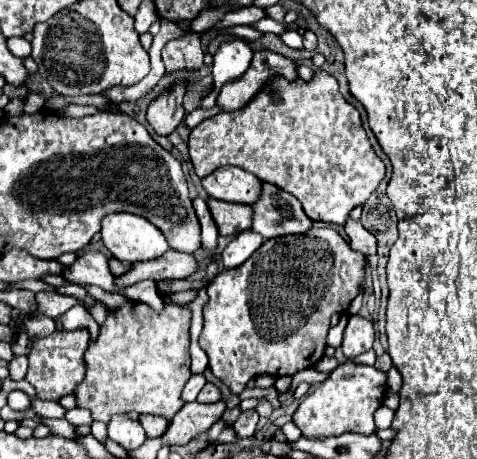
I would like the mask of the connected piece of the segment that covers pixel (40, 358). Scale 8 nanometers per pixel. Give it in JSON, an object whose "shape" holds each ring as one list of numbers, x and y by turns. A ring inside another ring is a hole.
{"shape":[[86,328,80,330,56,330,46,338,40,338,32,344,32,350,28,354,30,366,26,380,36,388,36,394,42,400,58,400,64,394,72,394,72,390,82,382,84,378,84,350,88,346,90,334]]}

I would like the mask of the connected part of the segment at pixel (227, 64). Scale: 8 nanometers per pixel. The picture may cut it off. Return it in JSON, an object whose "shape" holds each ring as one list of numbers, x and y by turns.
{"shape":[[244,40,224,42,214,54,214,66,212,66,214,86,220,90,224,84,238,80,248,70,252,56,254,52]]}

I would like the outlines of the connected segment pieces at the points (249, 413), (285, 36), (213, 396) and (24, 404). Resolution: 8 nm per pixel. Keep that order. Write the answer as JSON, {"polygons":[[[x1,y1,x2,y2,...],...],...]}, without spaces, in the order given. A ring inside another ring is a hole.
{"polygons":[[[246,410,240,414,240,418,234,422,234,432,238,438,250,438,256,430,256,424,258,424,258,416,256,416,256,410]],[[288,30,288,32,282,32,280,34,282,42,290,48,296,48,296,50,302,50,302,36,296,32,296,30]],[[206,384,206,386,202,388,202,392,198,394,198,398,196,398,196,400,198,400,198,402,212,404,212,402,220,400,220,390,218,390,214,384]],[[14,390,14,392,10,392,10,396,8,396,8,406,10,406,12,410,28,410,28,408,30,408,30,398,28,398,24,392]]]}

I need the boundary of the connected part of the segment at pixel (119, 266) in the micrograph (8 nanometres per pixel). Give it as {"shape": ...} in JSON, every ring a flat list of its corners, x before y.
{"shape":[[114,256,108,260,108,266,110,266,110,274,114,276,114,278,118,278,120,274,126,274,128,270,132,270,132,262,122,262,122,260,116,260]]}

